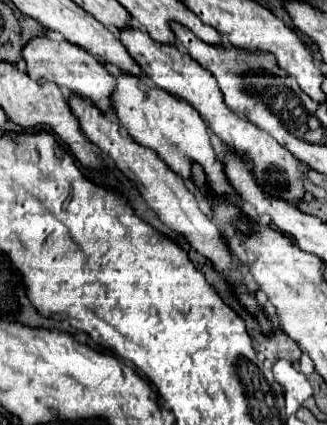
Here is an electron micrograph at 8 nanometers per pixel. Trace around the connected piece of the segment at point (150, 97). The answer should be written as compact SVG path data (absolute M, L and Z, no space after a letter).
M118 70L114 74L118 88L114 88L114 114L118 116L120 124L130 132L130 136L156 150L158 156L184 180L190 180L190 162L198 162L206 176L208 176L208 186L218 192L220 196L232 200L238 204L238 198L230 192L228 180L224 176L224 168L218 162L218 156L214 152L212 140L210 140L210 130L208 126L200 120L198 112L190 108L190 104L182 104L182 100L174 100L174 96L166 92L152 92L148 82L142 82L134 74Z

